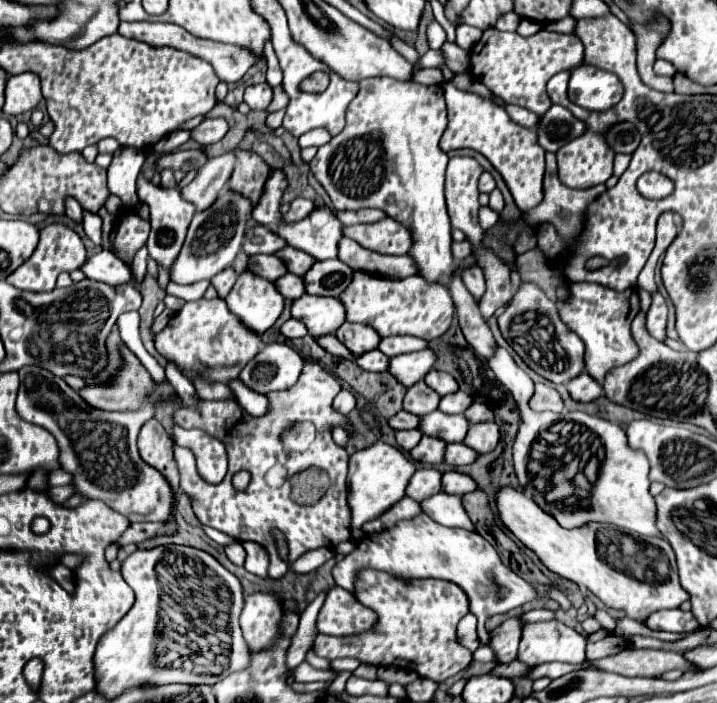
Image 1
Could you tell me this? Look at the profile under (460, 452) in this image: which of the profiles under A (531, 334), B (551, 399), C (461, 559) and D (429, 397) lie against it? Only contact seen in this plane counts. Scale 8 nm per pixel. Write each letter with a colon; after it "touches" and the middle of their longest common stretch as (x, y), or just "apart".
A: apart
B: apart
C: apart
D: apart

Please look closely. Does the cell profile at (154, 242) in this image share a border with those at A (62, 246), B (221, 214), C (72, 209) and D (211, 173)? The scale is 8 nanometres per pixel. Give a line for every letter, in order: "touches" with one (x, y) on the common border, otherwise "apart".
A: apart
B: touches (183, 243)
C: apart
D: touches (187, 200)

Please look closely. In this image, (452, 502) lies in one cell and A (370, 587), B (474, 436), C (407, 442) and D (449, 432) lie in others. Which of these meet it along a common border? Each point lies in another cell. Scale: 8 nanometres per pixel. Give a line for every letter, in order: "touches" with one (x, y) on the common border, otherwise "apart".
A: apart
B: apart
C: apart
D: apart

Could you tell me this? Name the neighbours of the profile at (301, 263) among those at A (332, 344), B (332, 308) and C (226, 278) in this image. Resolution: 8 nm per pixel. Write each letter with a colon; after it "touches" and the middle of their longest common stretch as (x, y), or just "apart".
A: apart
B: apart
C: apart

